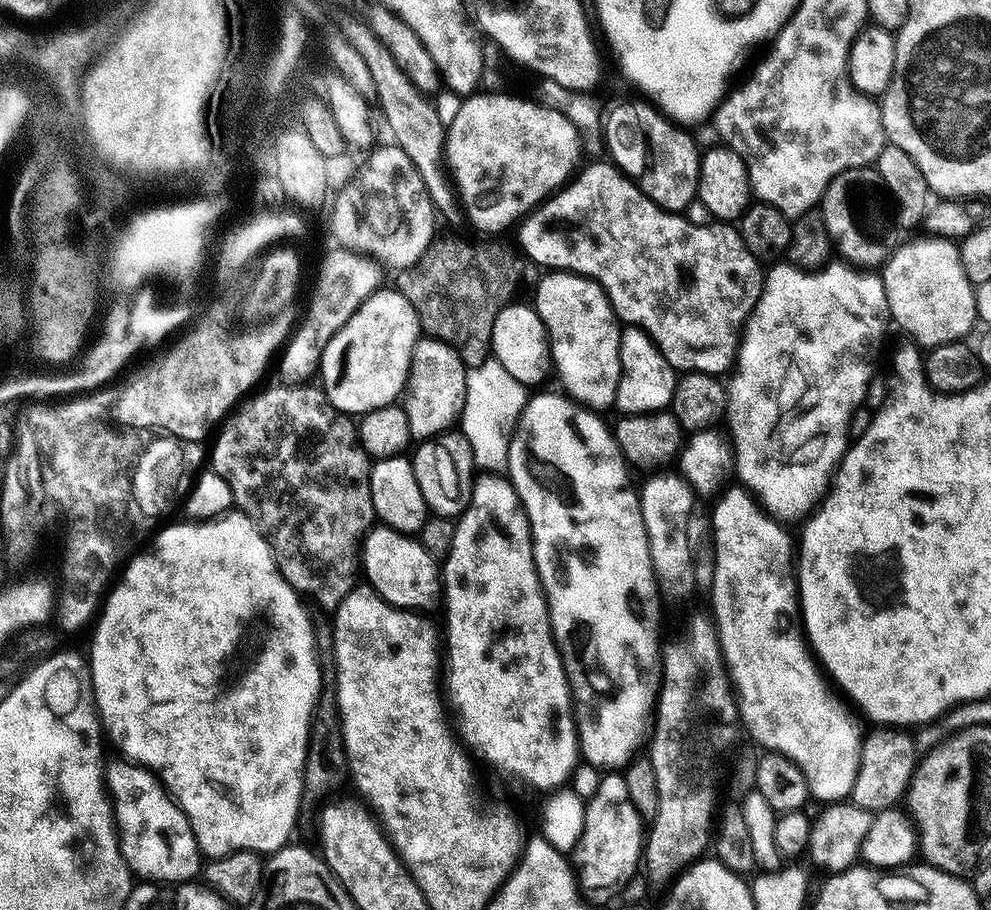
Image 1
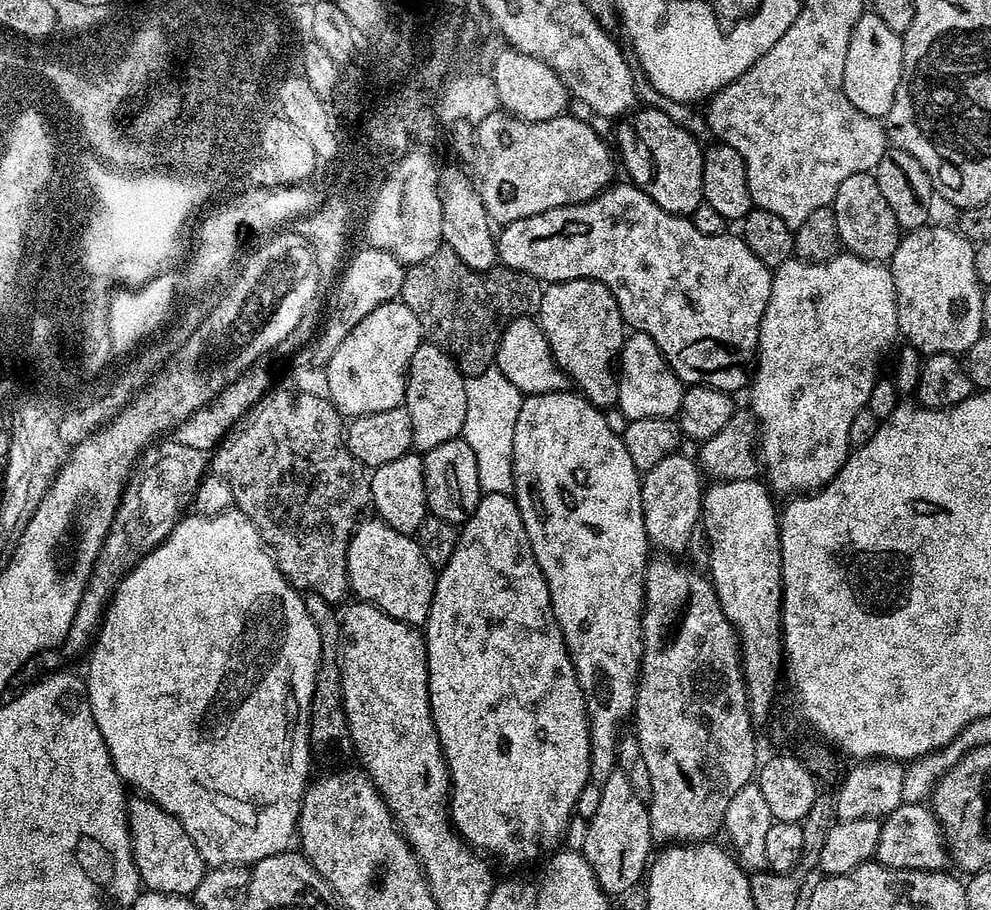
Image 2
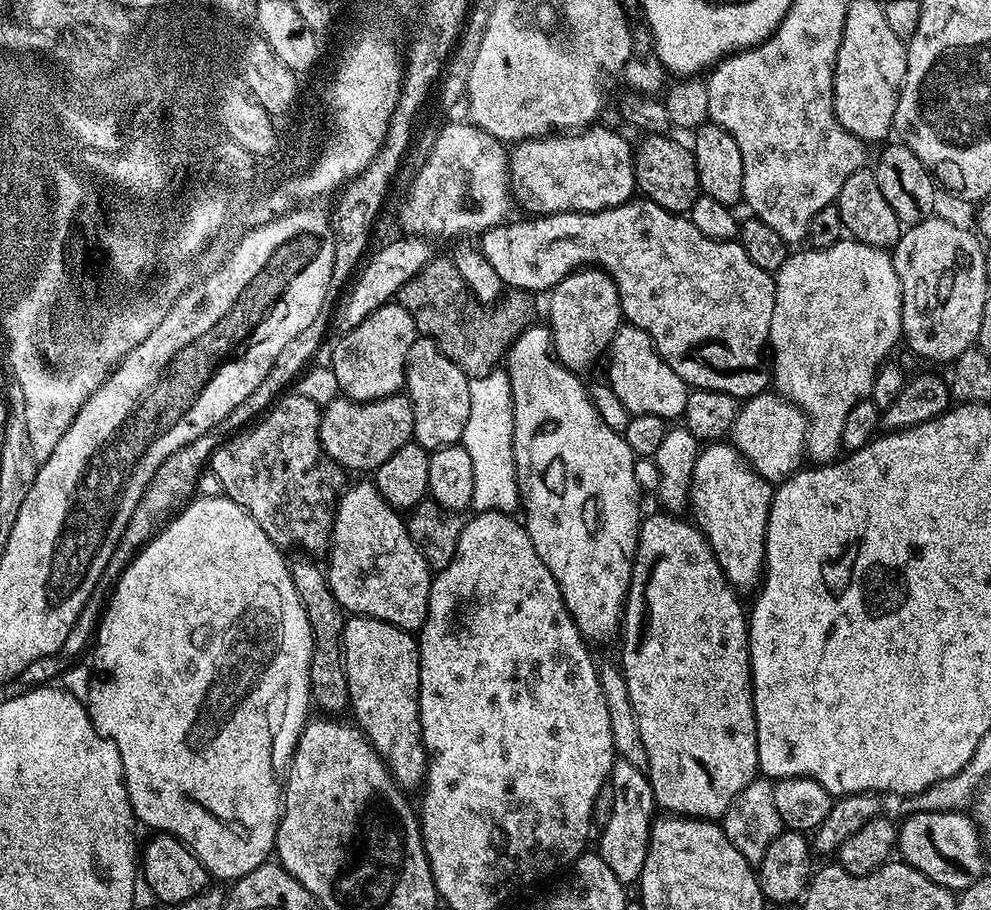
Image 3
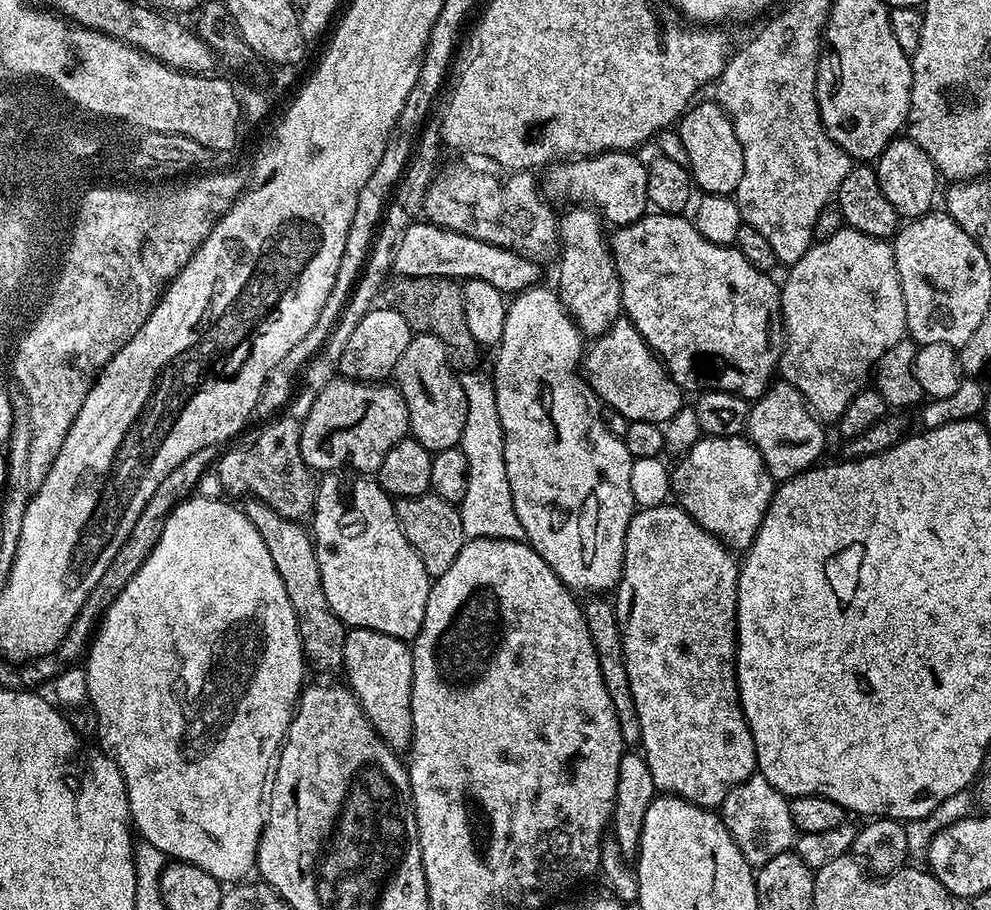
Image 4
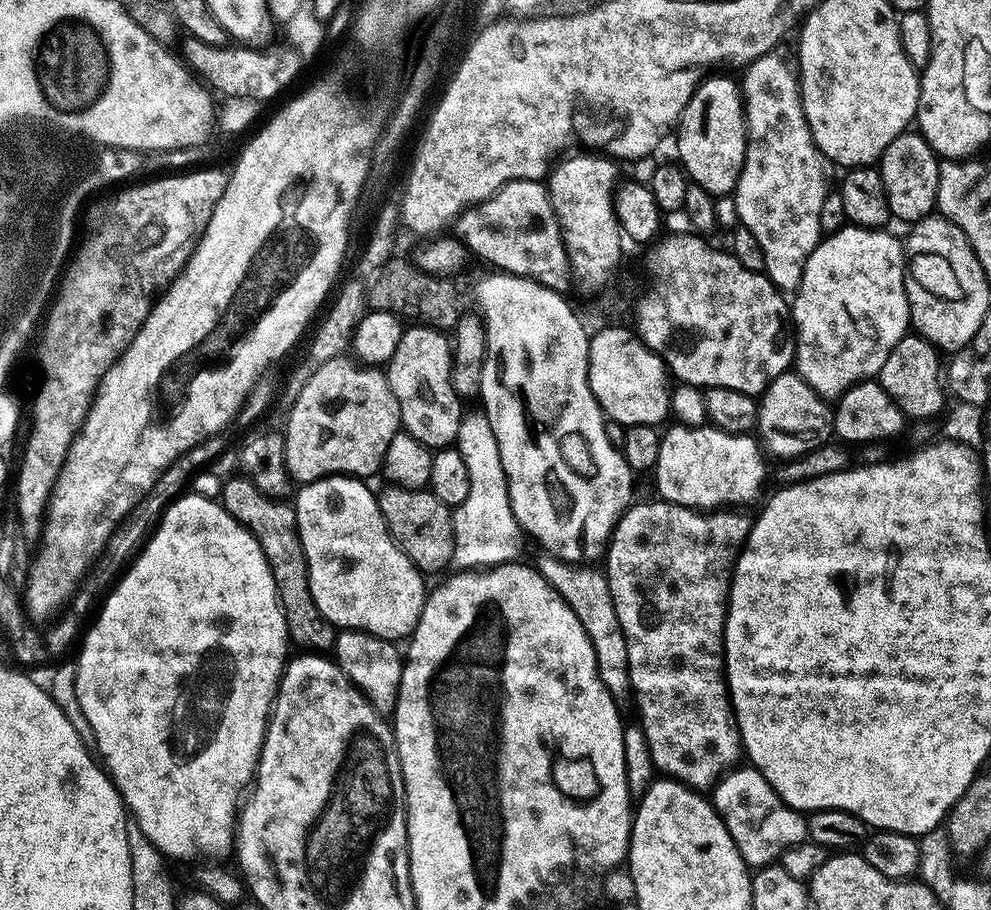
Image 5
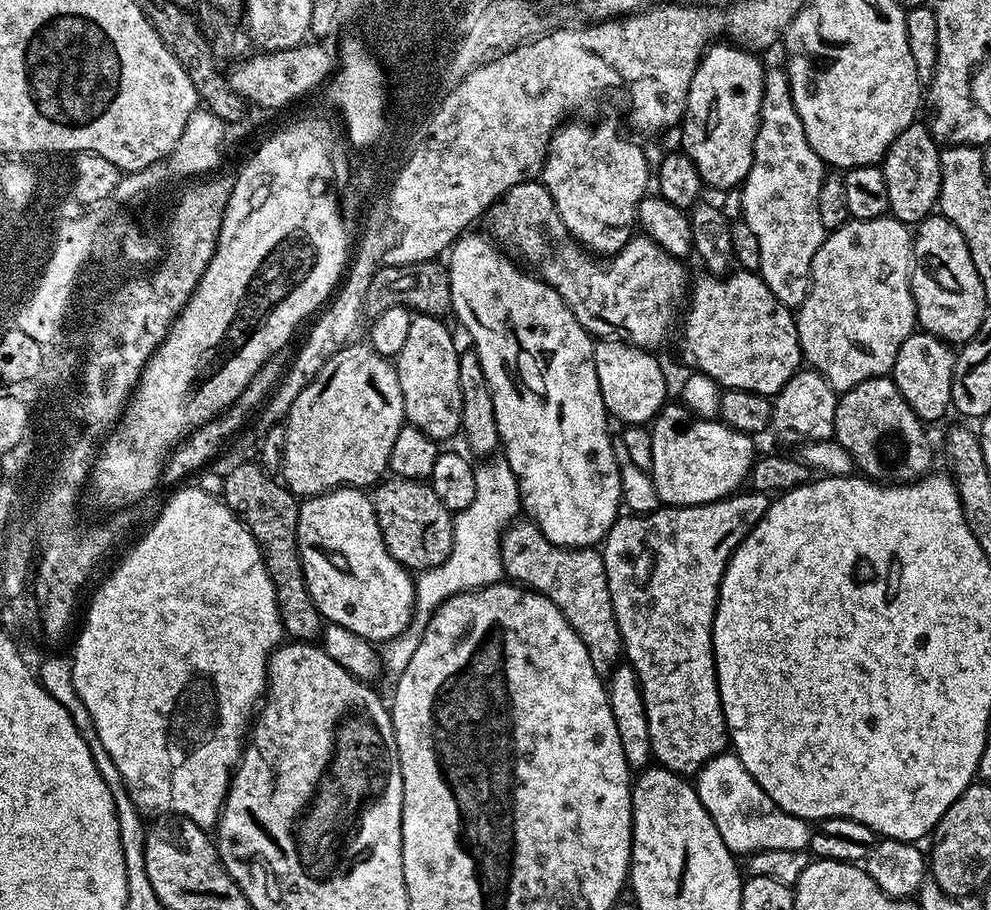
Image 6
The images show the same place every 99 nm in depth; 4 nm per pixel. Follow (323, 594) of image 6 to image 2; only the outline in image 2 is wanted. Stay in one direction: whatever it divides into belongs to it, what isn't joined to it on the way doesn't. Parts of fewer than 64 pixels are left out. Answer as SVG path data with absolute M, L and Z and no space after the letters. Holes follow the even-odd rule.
M379 518L361 519L348 547L348 586L357 601L373 604L387 616L413 626L428 623L437 573L412 536L394 530Z

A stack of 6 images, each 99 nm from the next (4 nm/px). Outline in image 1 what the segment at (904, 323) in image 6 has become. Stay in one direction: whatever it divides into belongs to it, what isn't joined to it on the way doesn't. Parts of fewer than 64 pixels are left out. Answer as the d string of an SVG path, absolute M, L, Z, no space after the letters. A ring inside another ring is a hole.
M776 262L767 269L765 278L764 278L764 289L762 294L758 298L758 302L754 306L754 310L748 316L748 322L744 325L742 329L742 335L738 340L738 347L736 349L736 361L734 367L731 369L730 375L727 377L729 380L726 380L726 391L728 393L728 410L726 413L726 425L728 424L727 435L730 437L730 447L732 449L732 454L734 457L734 472L738 477L740 475L739 483L743 485L747 491L751 492L753 496L756 497L757 501L762 505L765 512L769 516L781 521L789 522L788 520L800 520L803 521L805 518L812 516L816 512L818 505L823 501L824 497L828 495L830 491L830 485L834 480L834 473L837 468L840 466L840 461L844 459L845 452L848 451L848 445L850 443L850 435L848 436L848 427L852 424L852 415L856 412L856 407L861 403L865 403L867 394L868 394L868 384L874 377L877 375L876 372L876 359L880 356L880 347L884 344L884 335L887 334L888 328L890 329L890 317L888 314L888 303L886 302L886 290L884 289L883 279L875 271L872 270L861 270L858 268L851 267L843 262L832 262L827 266L819 269L815 272L812 270L805 270L802 268L796 268L793 264L787 262Z

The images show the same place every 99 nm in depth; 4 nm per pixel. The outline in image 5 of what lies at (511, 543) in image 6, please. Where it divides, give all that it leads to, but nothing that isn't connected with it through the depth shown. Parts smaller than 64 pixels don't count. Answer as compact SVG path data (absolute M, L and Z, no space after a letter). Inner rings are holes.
M547 554L541 555L538 561L540 572L562 594L562 598L578 614L578 622L582 622L582 630L590 638L594 646L594 658L598 666L598 678L602 678L602 686L606 686L608 693L617 705L624 706L624 703L633 699L634 693L630 682L630 666L626 654L626 634L622 634L622 622L618 622L618 614L614 610L614 598L610 598L610 586L608 577L603 571L600 572L596 566L581 566L568 564L556 556Z

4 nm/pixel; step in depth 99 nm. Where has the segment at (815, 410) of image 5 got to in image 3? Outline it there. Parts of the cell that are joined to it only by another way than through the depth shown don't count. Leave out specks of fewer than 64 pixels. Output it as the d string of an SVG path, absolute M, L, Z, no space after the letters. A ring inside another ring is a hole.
M765 390L747 397L741 403L738 418L734 418L730 443L763 480L776 486L787 480L793 472L801 471L805 463L808 417L796 404L791 404L775 391Z

